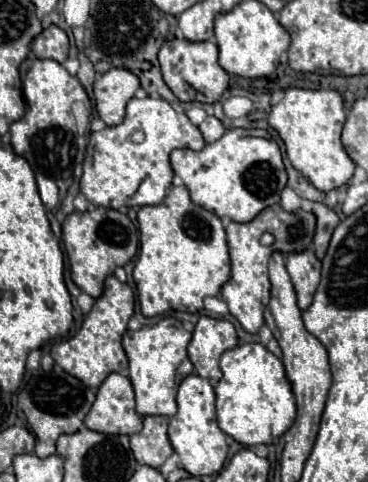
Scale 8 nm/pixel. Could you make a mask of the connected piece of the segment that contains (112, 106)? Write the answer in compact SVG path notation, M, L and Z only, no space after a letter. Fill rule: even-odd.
M111 68L99 80L95 80L95 104L101 120L107 126L123 122L125 106L139 90L139 78L125 68Z

